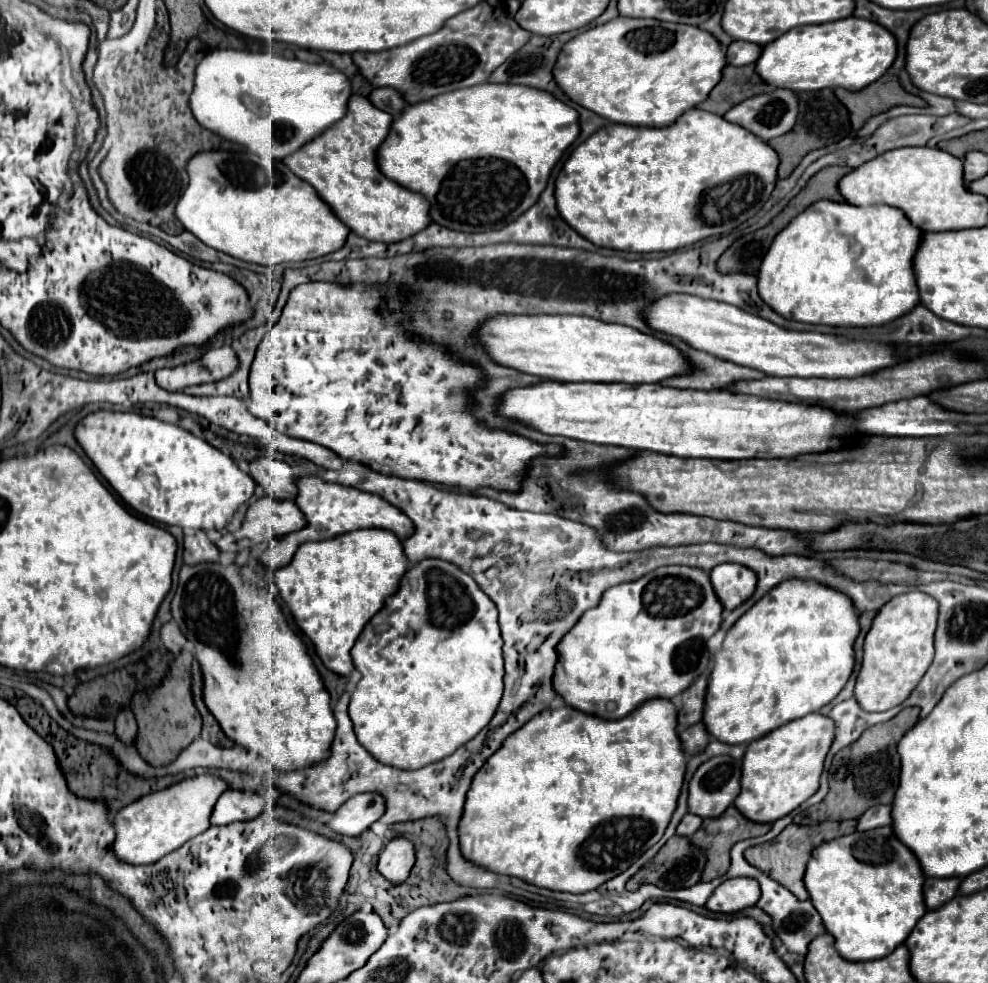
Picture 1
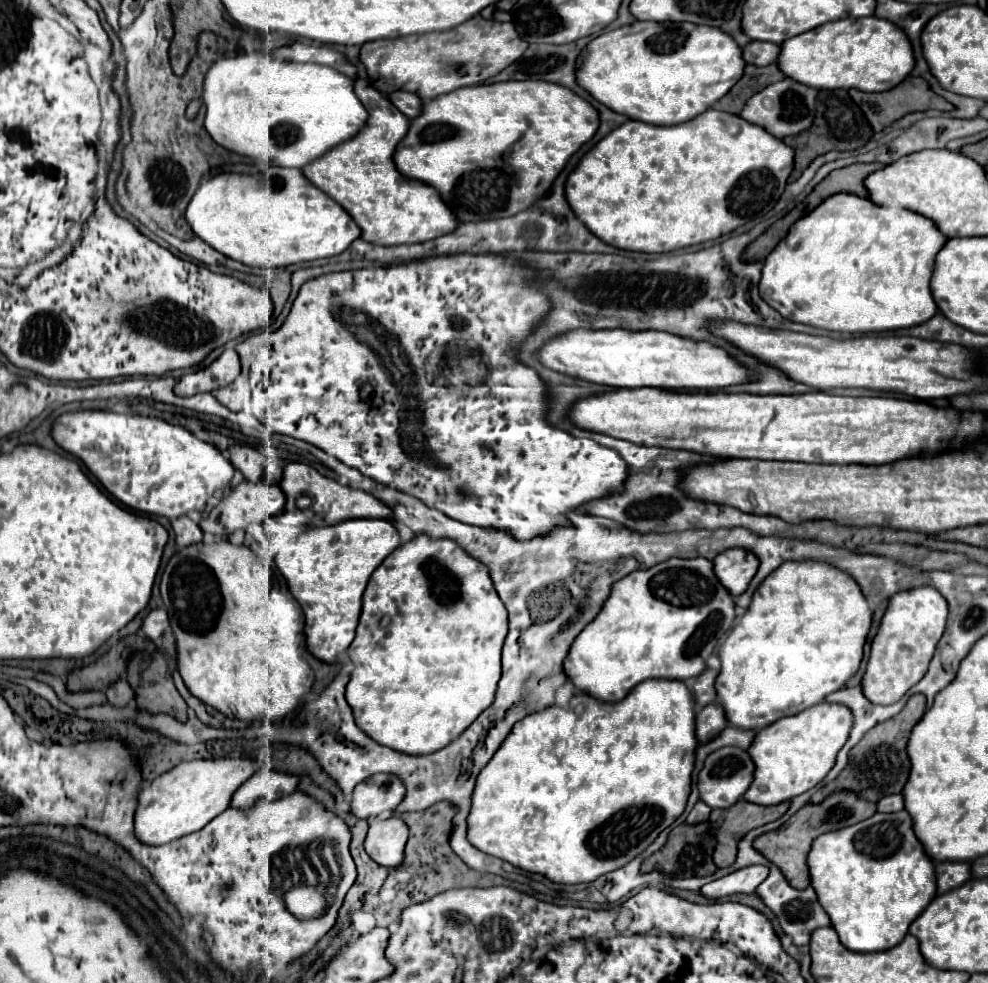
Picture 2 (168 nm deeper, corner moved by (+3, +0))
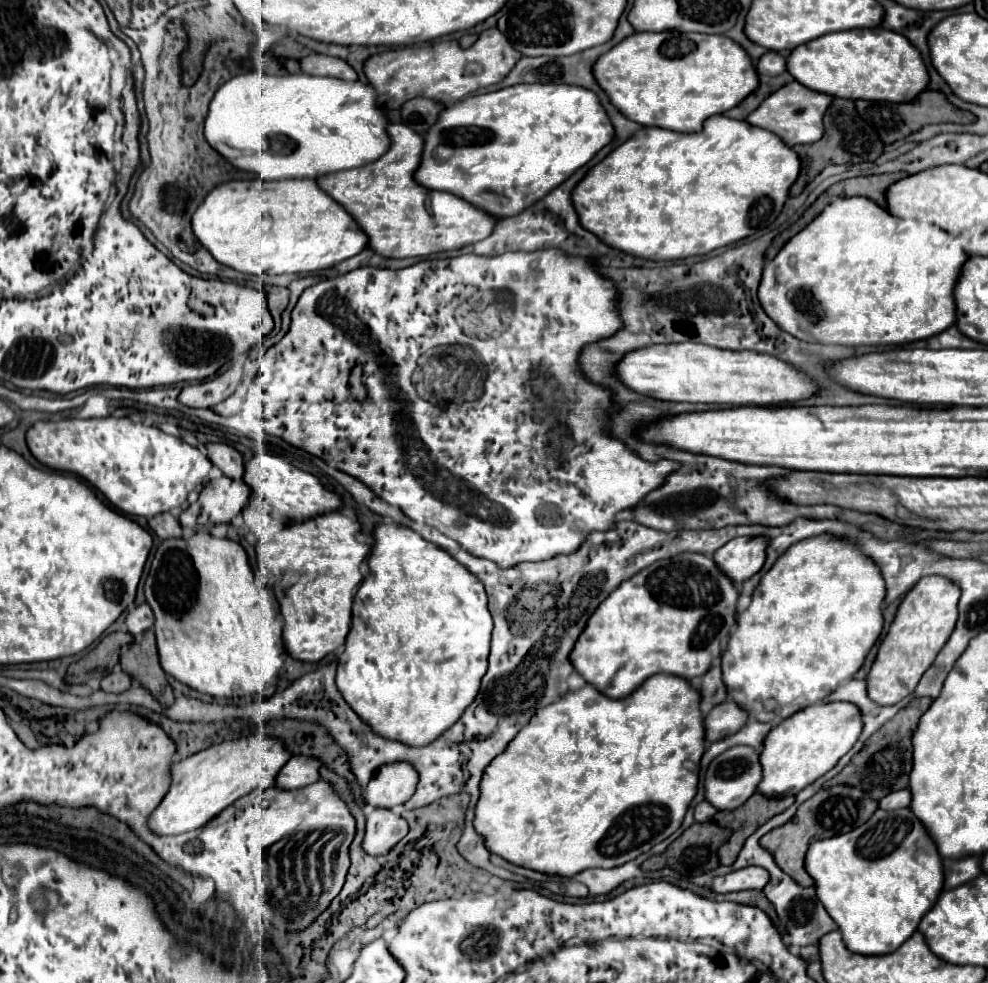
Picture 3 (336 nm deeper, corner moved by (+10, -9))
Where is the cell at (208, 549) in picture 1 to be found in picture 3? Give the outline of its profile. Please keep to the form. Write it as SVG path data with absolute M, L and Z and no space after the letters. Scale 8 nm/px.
M169 512L153 516L153 518L149 520L149 528L151 528L161 540L165 540L165 538L181 538L181 524L179 524L179 520L177 520L173 514L169 514Z

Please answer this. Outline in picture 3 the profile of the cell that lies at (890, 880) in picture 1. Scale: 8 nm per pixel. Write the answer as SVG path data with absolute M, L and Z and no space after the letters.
M911 808L877 810L863 826L825 840L813 842L805 856L805 868L815 880L817 896L837 922L849 950L857 954L887 954L897 950L919 926L921 918L943 892L943 862L931 834Z

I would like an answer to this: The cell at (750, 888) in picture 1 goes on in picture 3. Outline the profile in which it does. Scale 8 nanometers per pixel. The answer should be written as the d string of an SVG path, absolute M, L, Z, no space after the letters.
M749 866L749 868L729 872L725 876L717 876L713 880L713 892L725 894L737 890L763 890L767 882L769 882L769 872L765 868Z

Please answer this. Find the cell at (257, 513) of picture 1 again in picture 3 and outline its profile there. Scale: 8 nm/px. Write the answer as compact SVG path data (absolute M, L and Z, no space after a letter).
M227 476L213 478L199 492L197 502L189 504L179 516L179 522L189 528L207 526L209 522L227 524L247 506L251 490L243 480L231 480Z

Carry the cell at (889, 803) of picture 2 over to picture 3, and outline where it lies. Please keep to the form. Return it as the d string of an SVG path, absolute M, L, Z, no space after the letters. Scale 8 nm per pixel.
M905 788L905 790L897 790L893 794L887 794L879 802L879 808L883 808L883 810L895 810L895 808L905 808L909 804L911 804L911 790Z

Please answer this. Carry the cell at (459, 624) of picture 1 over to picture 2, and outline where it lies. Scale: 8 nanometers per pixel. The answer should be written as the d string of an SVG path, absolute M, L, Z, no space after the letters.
M418 535L418 537L412 537L410 541L402 543L372 573L370 583L366 587L366 597L364 597L356 637L354 637L352 645L348 647L348 655L354 663L354 671L352 671L350 683L346 687L346 701L354 711L356 725L360 725L360 729L364 733L368 733L378 745L384 745L384 747L394 749L398 753L430 755L432 751L444 749L448 743L452 743L456 737L460 737L460 733L464 733L464 729L468 729L468 725L472 725L472 721L476 721L476 717L484 709L488 709L488 705L492 705L492 701L496 697L498 681L500 681L500 649L506 639L506 633L508 633L506 609L492 587L488 569L480 561L472 559L468 553L464 553L464 549L460 549L450 539L430 539L428 535L424 535L424 537Z

